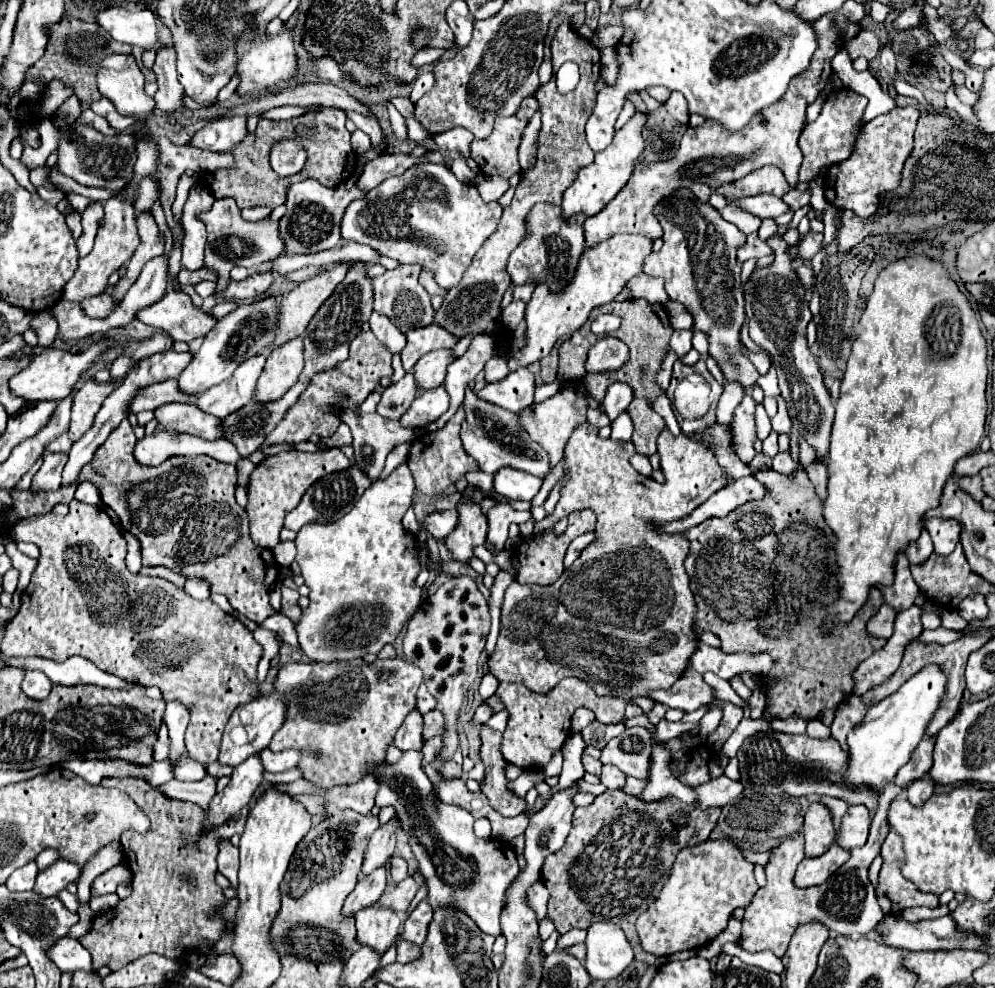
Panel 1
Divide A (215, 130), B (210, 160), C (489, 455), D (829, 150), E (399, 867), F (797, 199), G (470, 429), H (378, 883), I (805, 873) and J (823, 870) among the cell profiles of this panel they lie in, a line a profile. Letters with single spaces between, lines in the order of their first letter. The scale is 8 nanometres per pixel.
A
B
C G
D
E
F
H
I J

